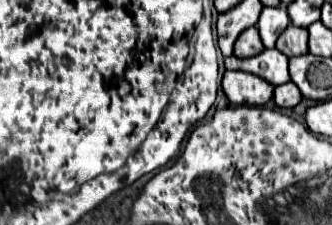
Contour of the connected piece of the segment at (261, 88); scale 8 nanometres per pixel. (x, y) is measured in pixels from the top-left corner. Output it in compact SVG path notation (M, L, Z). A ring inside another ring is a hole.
M225 71L223 91L235 105L265 105L273 97L273 85L245 71Z

